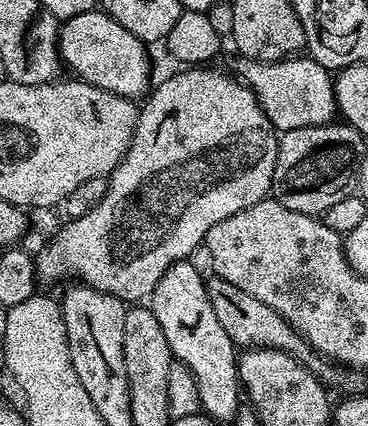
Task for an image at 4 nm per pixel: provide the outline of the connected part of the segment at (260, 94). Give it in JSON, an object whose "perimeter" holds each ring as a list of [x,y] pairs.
{"perimeter":[[[295,55],[287,57],[285,61],[249,61],[247,57],[235,56],[235,61],[228,66],[229,72],[243,85],[247,85],[256,95],[264,115],[268,115],[270,124],[275,130],[287,133],[300,127],[313,125],[328,125],[335,120],[338,113],[338,100],[334,94],[334,77],[331,70],[320,63],[316,63],[309,55]]]}

